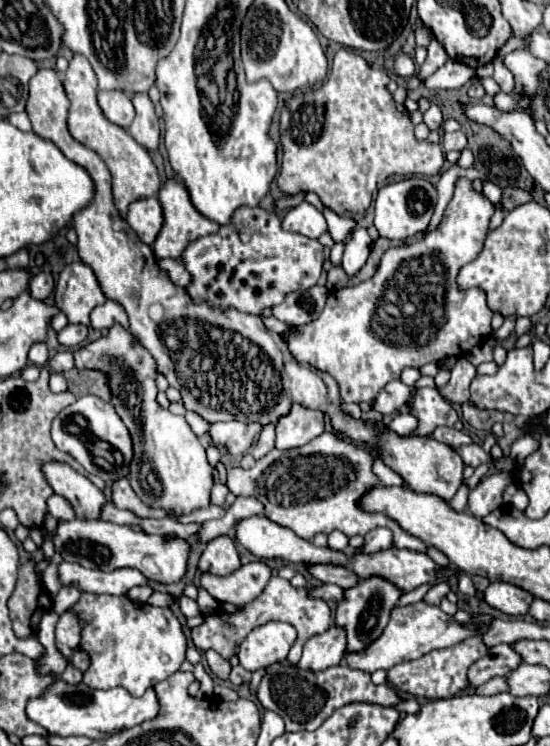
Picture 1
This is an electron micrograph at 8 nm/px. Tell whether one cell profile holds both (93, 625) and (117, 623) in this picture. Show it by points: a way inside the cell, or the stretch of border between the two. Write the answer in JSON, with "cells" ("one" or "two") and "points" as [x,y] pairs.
{"cells":"one","points":[[102,620]]}

